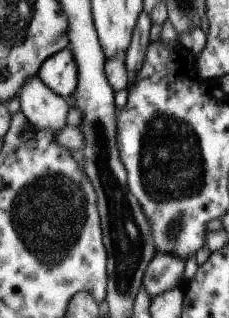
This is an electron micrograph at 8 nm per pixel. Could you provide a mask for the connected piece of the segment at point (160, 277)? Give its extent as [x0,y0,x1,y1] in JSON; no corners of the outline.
[142,251,184,296]

